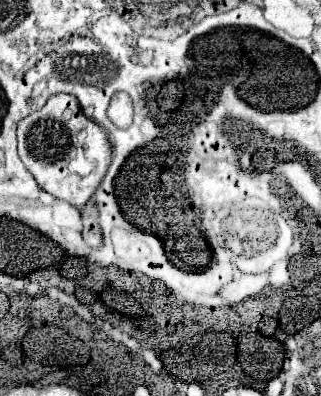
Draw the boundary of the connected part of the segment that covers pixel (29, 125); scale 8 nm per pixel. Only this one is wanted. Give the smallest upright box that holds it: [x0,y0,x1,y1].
[18,93,112,209]

